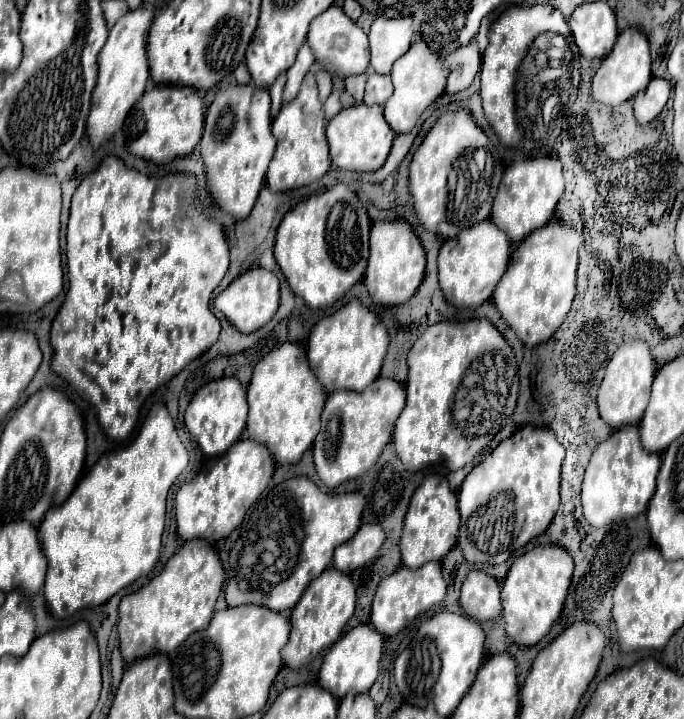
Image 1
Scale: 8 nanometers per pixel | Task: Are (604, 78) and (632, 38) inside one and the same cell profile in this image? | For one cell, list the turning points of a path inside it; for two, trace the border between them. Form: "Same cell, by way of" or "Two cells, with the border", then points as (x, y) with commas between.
Same cell, by way of (631, 64)

